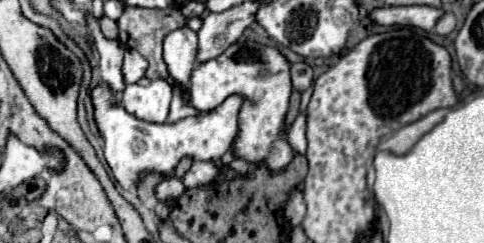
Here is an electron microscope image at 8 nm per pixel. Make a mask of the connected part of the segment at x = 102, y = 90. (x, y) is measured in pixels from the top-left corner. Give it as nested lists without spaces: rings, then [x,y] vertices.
[[[99,85],[91,91],[95,105],[95,121],[105,137],[105,159],[113,171],[113,177],[123,189],[137,187],[147,173],[157,173],[161,177],[171,175],[177,163],[185,157],[193,161],[219,161],[231,147],[233,137],[237,135],[237,113],[243,103],[241,95],[227,97],[217,109],[199,113],[195,117],[185,117],[177,123],[147,123],[129,115],[121,105],[113,105],[113,93],[107,85]]]

